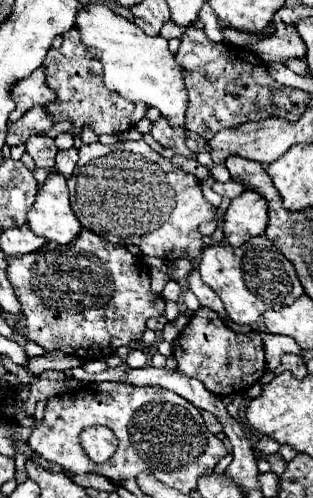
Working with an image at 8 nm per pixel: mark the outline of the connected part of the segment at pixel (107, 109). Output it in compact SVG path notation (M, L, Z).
M76 28L64 32L64 42L60 48L50 48L44 70L48 86L56 92L56 100L45 106L46 112L54 118L54 122L72 122L72 136L80 134L84 126L90 126L98 136L120 134L122 130L130 128L130 106L106 92L102 82L102 64L96 58L88 56L88 52L84 52L84 44L80 44Z

